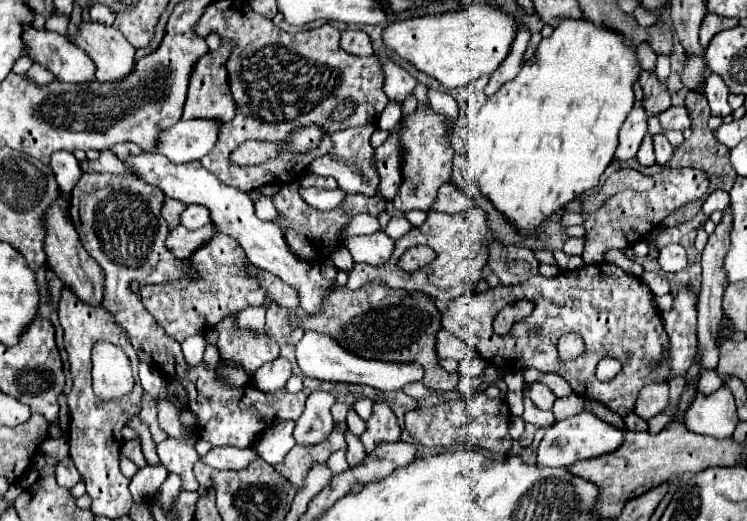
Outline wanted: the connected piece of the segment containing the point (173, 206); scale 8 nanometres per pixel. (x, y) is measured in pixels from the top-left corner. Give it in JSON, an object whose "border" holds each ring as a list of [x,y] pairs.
{"border":[[[171,197],[165,199],[165,203],[163,203],[163,217],[165,217],[165,221],[169,223],[171,229],[175,229],[181,223],[181,213],[185,209],[187,209],[187,205],[183,205],[181,201],[175,201]]]}

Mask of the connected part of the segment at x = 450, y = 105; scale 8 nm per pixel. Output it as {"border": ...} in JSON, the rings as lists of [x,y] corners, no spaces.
{"border":[[[429,89],[429,103],[431,103],[431,107],[433,107],[437,113],[441,113],[443,117],[446,117],[447,126],[451,129],[458,117],[457,101],[455,101],[451,95],[447,95],[447,93]]]}

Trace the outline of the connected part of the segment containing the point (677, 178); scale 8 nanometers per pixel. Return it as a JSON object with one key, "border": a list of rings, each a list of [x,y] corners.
{"border":[[[633,157],[631,161],[625,161],[627,167],[635,167],[641,173],[649,175],[655,179],[655,187],[651,191],[639,193],[633,189],[625,189],[613,197],[609,197],[605,201],[603,207],[599,207],[593,213],[585,213],[585,251],[583,251],[583,259],[587,265],[593,263],[601,263],[603,261],[603,253],[607,249],[627,249],[633,247],[639,241],[645,241],[649,237],[649,233],[675,209],[679,209],[681,205],[689,203],[689,201],[697,201],[703,199],[707,189],[709,189],[709,175],[701,169],[691,169],[691,167],[681,167],[681,169],[669,169],[669,167],[661,167],[661,165],[651,165],[645,167],[637,161],[637,157]]]}

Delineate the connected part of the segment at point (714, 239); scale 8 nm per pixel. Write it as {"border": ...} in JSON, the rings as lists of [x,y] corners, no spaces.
{"border":[[[727,209],[721,223],[715,227],[715,231],[709,235],[709,241],[705,245],[705,251],[703,251],[703,283],[701,283],[701,295],[699,295],[699,303],[697,303],[697,335],[699,335],[699,347],[703,349],[703,355],[701,355],[701,367],[709,367],[709,369],[715,369],[717,365],[717,359],[719,359],[719,351],[715,347],[715,341],[717,341],[717,333],[719,333],[719,323],[721,323],[721,317],[723,317],[723,293],[729,285],[727,281],[727,273],[723,273],[723,261],[725,261],[725,255],[731,247],[731,241],[729,241],[729,233],[731,233],[731,211]]]}

